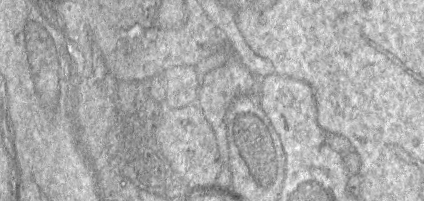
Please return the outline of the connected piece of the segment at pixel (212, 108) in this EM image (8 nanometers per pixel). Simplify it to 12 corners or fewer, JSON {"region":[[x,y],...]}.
{"region":[[235,55],[209,71],[197,104],[229,161],[225,113],[249,93],[254,74]]}

